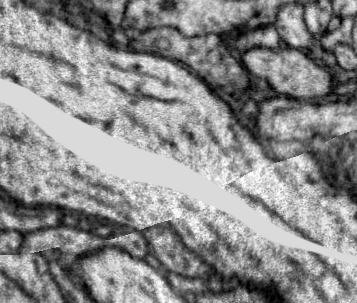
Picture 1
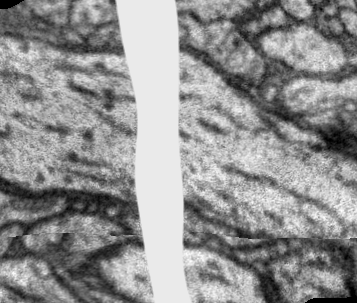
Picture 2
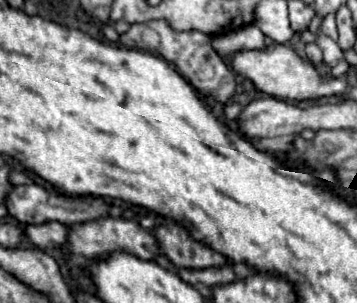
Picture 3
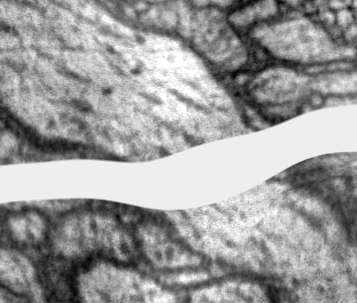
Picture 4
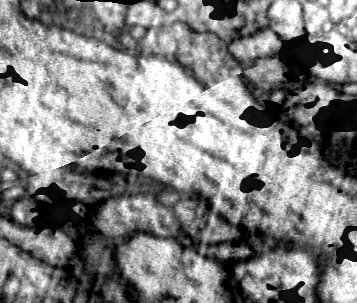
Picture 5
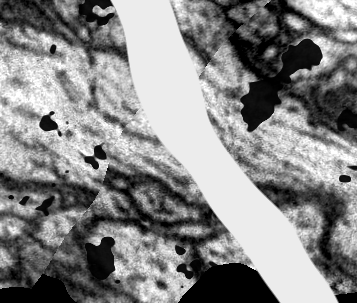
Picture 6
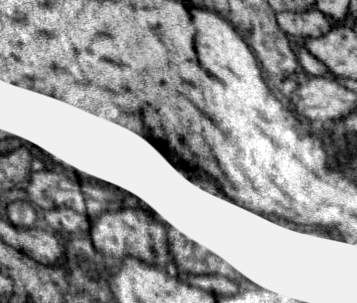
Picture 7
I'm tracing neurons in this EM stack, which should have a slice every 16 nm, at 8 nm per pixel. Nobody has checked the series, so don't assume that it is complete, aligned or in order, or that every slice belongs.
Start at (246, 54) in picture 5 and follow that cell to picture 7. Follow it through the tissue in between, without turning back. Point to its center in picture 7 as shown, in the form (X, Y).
(314, 24)

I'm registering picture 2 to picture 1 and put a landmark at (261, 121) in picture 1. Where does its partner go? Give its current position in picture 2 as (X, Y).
(287, 102)

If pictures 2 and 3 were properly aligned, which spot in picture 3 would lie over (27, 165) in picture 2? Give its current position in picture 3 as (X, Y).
(65, 165)

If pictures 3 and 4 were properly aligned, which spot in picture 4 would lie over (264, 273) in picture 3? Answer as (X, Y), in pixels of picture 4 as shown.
(239, 274)

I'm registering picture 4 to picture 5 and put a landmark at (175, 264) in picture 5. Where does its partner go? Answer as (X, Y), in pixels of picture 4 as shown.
(135, 293)

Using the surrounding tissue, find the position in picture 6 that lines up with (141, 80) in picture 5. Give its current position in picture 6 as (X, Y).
(92, 74)

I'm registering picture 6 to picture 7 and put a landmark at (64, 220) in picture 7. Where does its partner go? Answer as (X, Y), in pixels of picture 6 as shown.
(9, 228)

